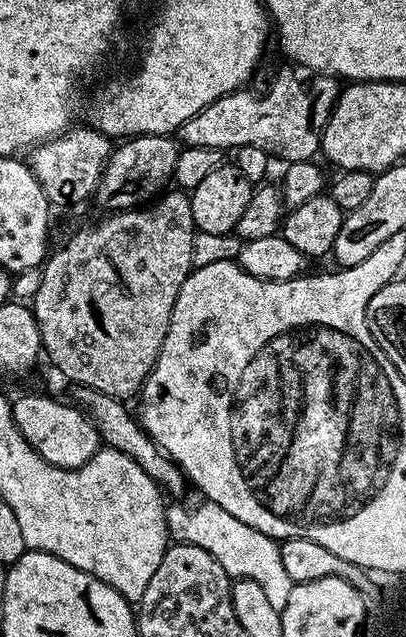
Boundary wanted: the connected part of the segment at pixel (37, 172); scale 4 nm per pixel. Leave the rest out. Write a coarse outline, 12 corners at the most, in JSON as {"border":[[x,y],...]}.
{"border":[[71,127],[29,153],[55,209],[97,193],[111,137]]}

